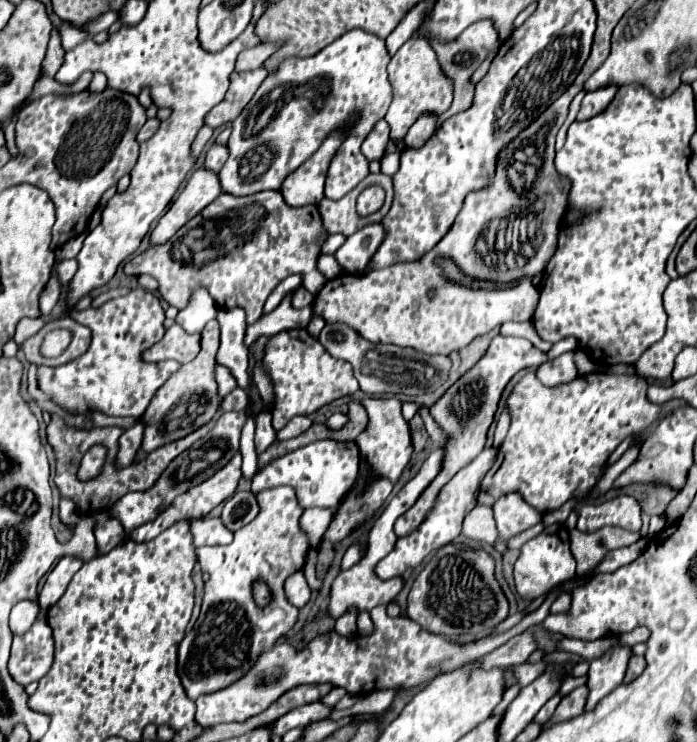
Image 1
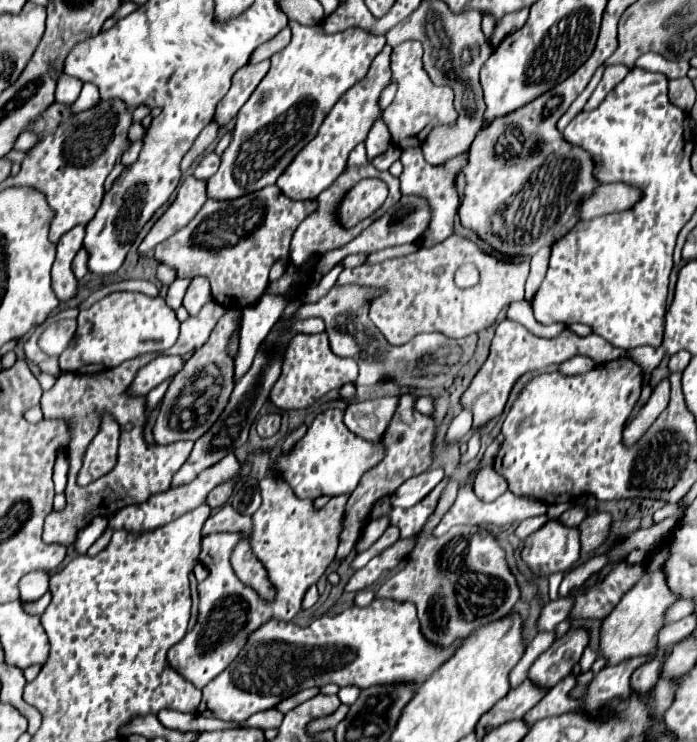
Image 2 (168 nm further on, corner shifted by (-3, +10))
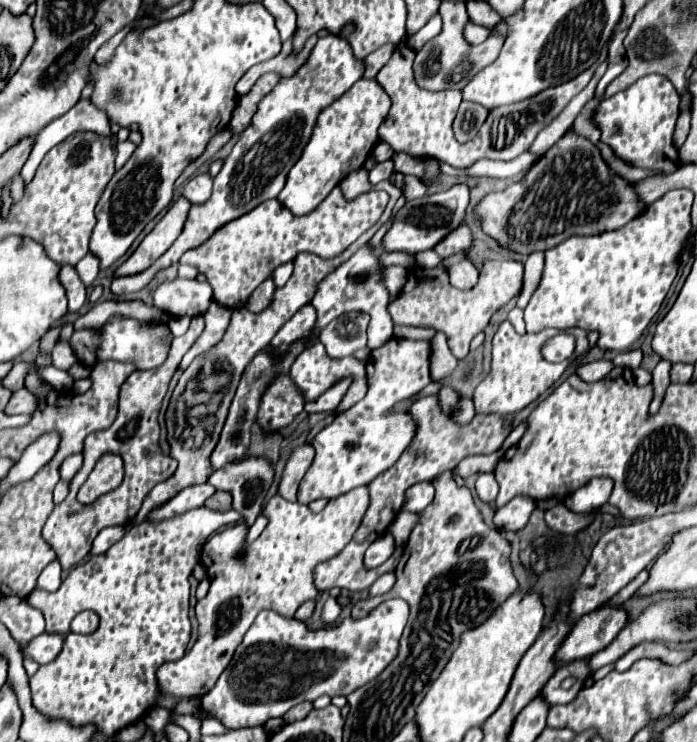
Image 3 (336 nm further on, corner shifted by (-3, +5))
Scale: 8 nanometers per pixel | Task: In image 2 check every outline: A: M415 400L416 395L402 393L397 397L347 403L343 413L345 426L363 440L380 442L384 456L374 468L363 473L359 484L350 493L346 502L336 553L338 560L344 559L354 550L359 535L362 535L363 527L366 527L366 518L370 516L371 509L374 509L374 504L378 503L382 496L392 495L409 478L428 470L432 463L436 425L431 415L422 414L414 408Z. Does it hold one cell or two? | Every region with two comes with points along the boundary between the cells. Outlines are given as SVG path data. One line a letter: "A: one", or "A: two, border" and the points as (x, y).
A: two, border (396, 397), (395, 409), (380, 436), (380, 441)

